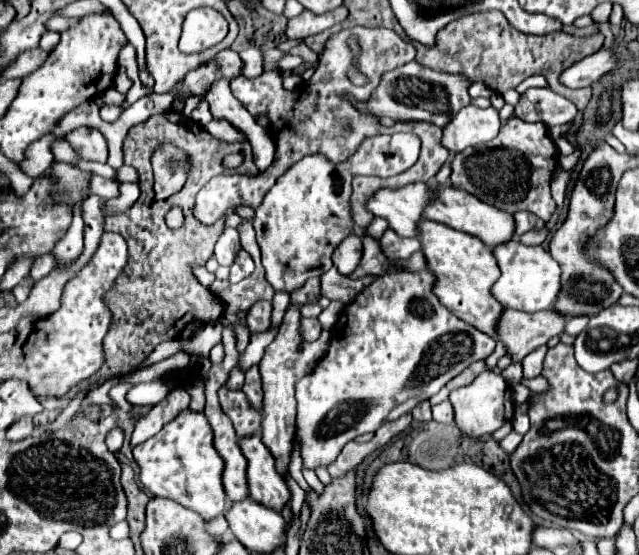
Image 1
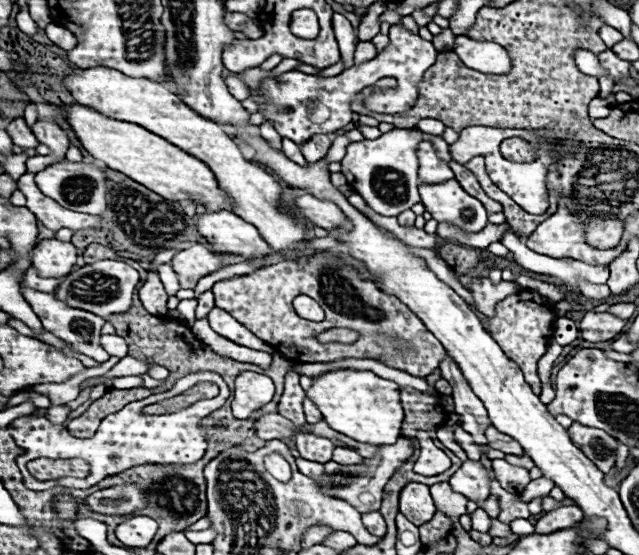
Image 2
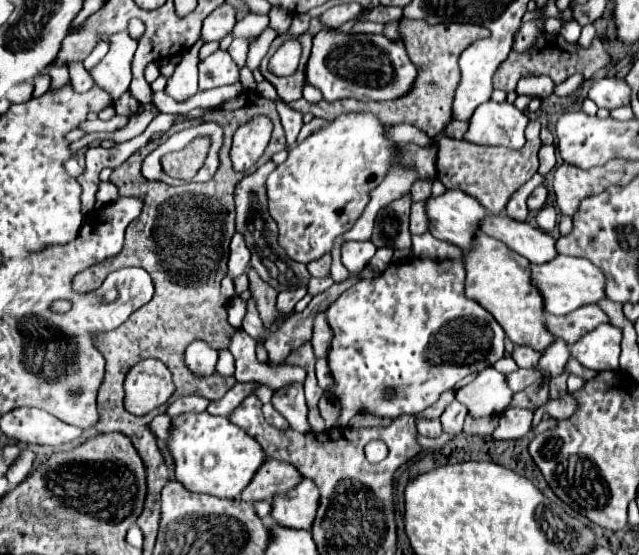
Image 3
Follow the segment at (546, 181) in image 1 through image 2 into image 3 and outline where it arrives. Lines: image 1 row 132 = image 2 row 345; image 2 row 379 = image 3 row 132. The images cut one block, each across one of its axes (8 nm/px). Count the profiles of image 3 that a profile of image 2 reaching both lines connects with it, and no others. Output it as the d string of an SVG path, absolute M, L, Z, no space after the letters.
M530 120L526 126L526 144L520 150L510 150L504 146L478 146L466 140L446 138L442 132L436 136L438 150L438 180L446 188L460 188L468 196L476 198L490 214L504 212L512 194L528 182L538 172L538 150L540 150L540 122Z

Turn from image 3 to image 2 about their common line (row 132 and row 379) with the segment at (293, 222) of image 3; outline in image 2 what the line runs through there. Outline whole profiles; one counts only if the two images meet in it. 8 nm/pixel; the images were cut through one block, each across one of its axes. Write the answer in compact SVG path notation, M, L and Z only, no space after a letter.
M346 368L314 376L312 380L314 384L306 394L318 406L322 420L332 430L374 446L394 444L398 440L404 412L400 406L400 386L396 382L382 380L374 372L358 372Z

